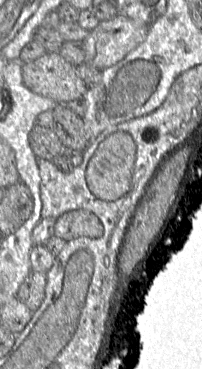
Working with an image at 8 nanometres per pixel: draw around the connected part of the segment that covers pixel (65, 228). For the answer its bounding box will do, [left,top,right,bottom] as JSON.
[54,210,102,242]

